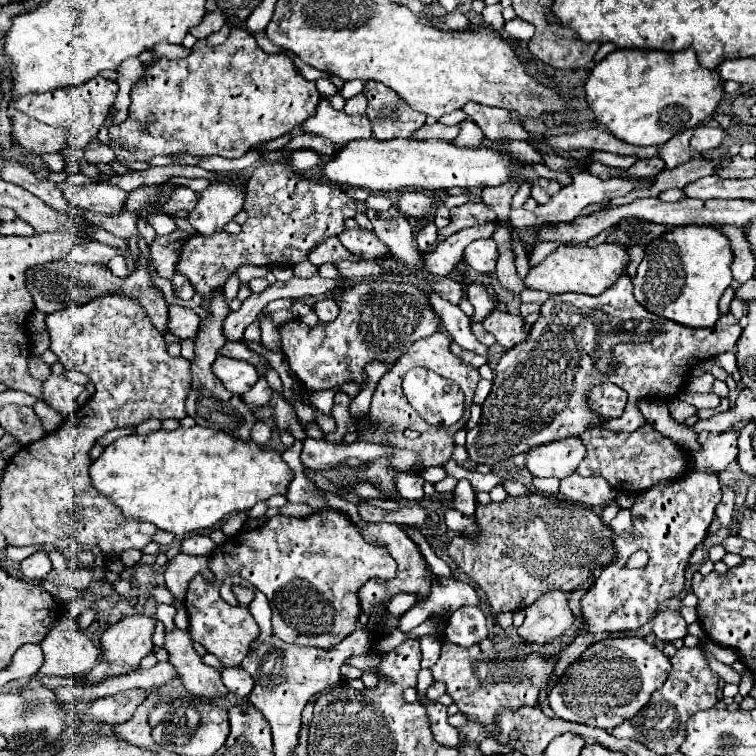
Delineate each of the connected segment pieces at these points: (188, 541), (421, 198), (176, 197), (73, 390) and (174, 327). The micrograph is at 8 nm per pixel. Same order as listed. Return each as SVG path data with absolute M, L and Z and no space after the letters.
M193 534L193 536L185 538L181 544L181 552L189 554L189 556L209 556L213 552L213 548L215 548L215 542L203 534Z
M403 192L399 198L399 210L409 218L423 218L431 210L431 198L421 192Z
M179 186L179 188L175 188L173 198L169 198L169 200L163 204L163 210L169 212L169 214L175 212L175 210L179 210L179 208L191 210L191 208L195 206L195 202L197 202L197 194L195 194L191 188Z
M51 374L43 382L43 402L47 402L53 410L63 414L63 418L69 418L71 414L74 414L80 408L77 398L84 390L83 385L67 382L63 376L59 378L59 376Z
M169 306L169 320L167 320L167 330L177 338L177 340L187 340L195 338L199 328L199 316L183 306Z

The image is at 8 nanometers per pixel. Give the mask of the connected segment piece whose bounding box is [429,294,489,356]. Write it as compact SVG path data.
M431 294L429 296L429 302L433 306L433 310L439 314L441 318L441 324L445 326L445 330L449 332L449 336L465 350L471 350L475 354L483 354L483 356L489 356L489 350L477 342L477 338L471 334L471 328L469 328L469 318L467 314L459 308L459 306L453 306L449 304L447 300L443 300L439 294Z

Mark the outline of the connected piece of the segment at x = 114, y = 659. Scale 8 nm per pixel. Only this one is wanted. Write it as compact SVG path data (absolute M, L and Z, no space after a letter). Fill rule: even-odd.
M143 614L123 618L121 622L113 624L109 630L105 630L99 638L101 660L109 664L107 676L121 676L129 674L139 668L139 662L143 656L147 656L153 650L151 634L155 628L155 620Z

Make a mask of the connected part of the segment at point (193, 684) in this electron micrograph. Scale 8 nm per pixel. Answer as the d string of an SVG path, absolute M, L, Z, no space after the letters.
M173 628L165 632L165 650L169 652L169 664L175 668L177 678L191 694L205 698L227 696L227 688L221 682L221 672L203 664L187 630Z

